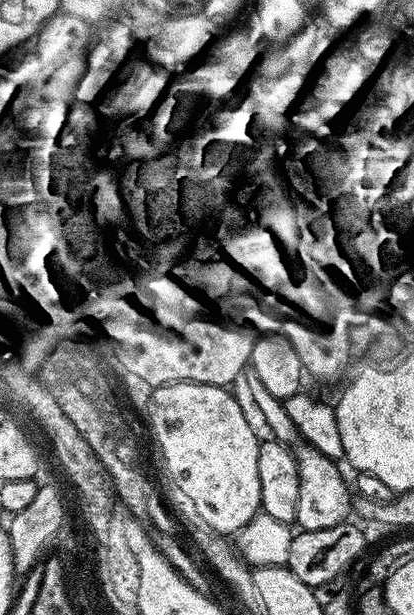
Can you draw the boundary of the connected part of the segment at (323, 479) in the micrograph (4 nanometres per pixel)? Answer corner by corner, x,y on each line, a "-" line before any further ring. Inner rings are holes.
251,365
245,366
241,377
242,384
249,386
249,398
257,405
265,426
270,430
272,437
287,447
296,448
297,471
299,472
299,504
295,504
295,522
301,530
318,530
342,525
345,517
351,514
351,490
345,487
345,478
336,461
323,455
311,445
302,444
301,434
295,424
284,412
282,399
271,396
263,384
259,384
259,376
-
297,445
300,447
298,448

